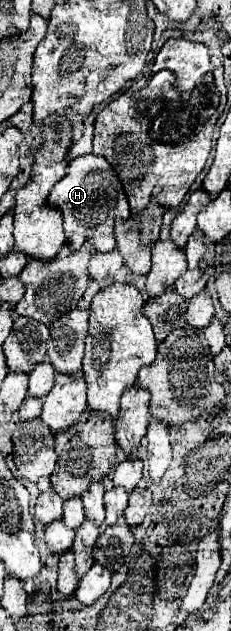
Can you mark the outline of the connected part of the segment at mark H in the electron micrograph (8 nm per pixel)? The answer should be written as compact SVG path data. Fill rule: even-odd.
M92 153L70 161L66 177L54 185L48 203L64 213L64 229L70 247L82 247L88 241L98 253L106 253L116 247L114 221L118 217L130 217L130 205L116 171L104 157Z

